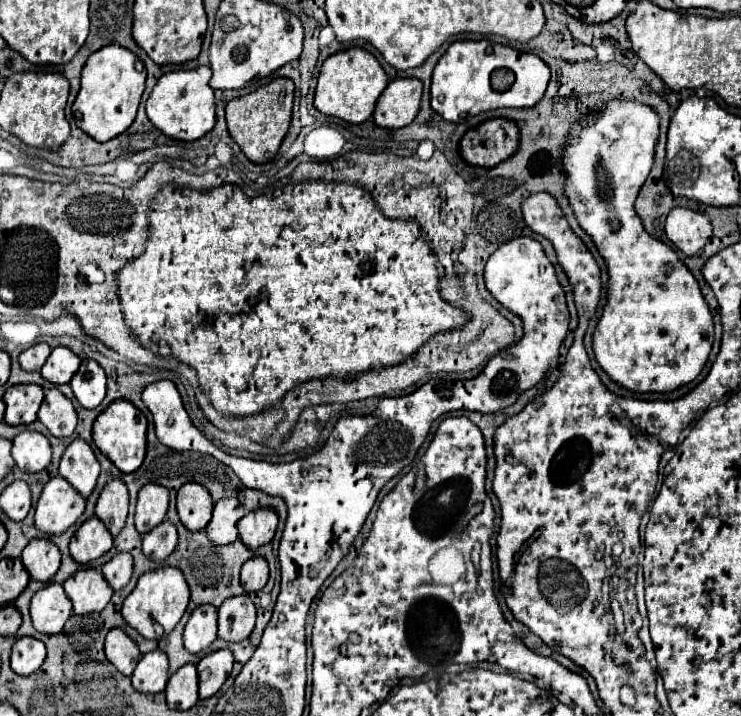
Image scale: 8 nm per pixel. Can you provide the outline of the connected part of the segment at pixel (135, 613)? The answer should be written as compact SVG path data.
M160 567L160 569L144 573L138 579L136 589L126 597L126 601L122 605L122 617L144 639L156 639L156 633L152 629L152 619L156 619L160 625L164 625L164 629L168 629L168 633L170 633L176 627L176 623L180 621L180 617L184 615L184 611L188 607L188 599L190 599L190 589L186 585L182 571L174 569L174 567Z

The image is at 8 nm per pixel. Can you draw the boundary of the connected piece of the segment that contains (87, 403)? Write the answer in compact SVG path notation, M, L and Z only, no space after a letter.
M84 359L80 369L74 373L70 387L78 403L86 409L94 409L106 397L106 375L94 359Z

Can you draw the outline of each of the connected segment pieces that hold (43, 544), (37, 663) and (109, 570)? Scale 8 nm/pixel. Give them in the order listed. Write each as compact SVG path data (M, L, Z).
M32 539L22 551L22 563L30 573L30 579L48 583L60 567L60 551L46 539Z
M22 637L12 647L12 671L20 677L30 677L42 667L46 659L46 647L42 641L32 637Z
M118 553L102 567L102 575L114 591L124 589L132 577L132 555L130 553Z

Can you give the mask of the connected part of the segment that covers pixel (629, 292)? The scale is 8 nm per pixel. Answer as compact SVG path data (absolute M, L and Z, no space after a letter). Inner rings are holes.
M610 101L598 115L586 117L586 121L582 119L570 131L570 139L564 147L564 169L568 175L566 195L580 227L594 239L610 273L608 303L594 331L594 355L612 381L638 393L674 391L680 385L694 381L706 365L714 339L712 313L694 275L678 259L676 251L646 233L634 211L634 199L654 161L656 137L658 115L652 107L634 101ZM666 264L672 265L668 274L663 272Z

